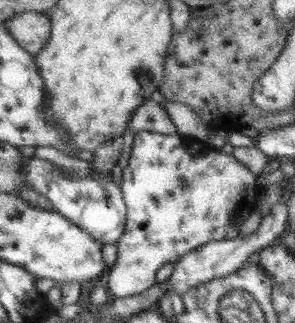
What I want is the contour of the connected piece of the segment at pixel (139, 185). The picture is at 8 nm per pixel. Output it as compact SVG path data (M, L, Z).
M140 131L135 133L135 136L131 139L131 144L132 149L130 150L128 165L122 169L123 182L120 188L123 201L126 205L125 231L123 236L116 241L117 248L119 248L117 263L108 269L104 275L103 282L110 291L112 299L131 297L152 288L157 283L155 274L159 268L167 263L175 266L182 256L201 247L201 245L211 243L212 241L221 241L237 237L241 226L251 216L254 208L257 208L257 203L259 203L260 195L263 191L262 187L257 185L257 177L242 162L235 160L232 154L224 154L221 152L221 149L214 148L208 141L201 141L196 138L183 136L179 133L177 135L163 135L153 131Z

